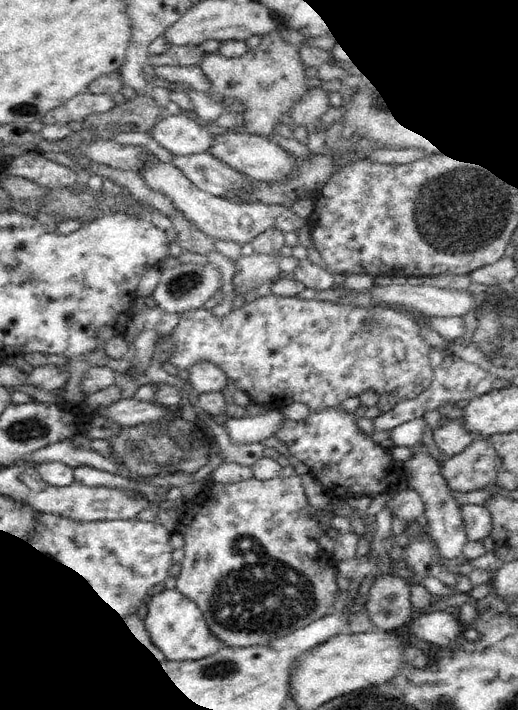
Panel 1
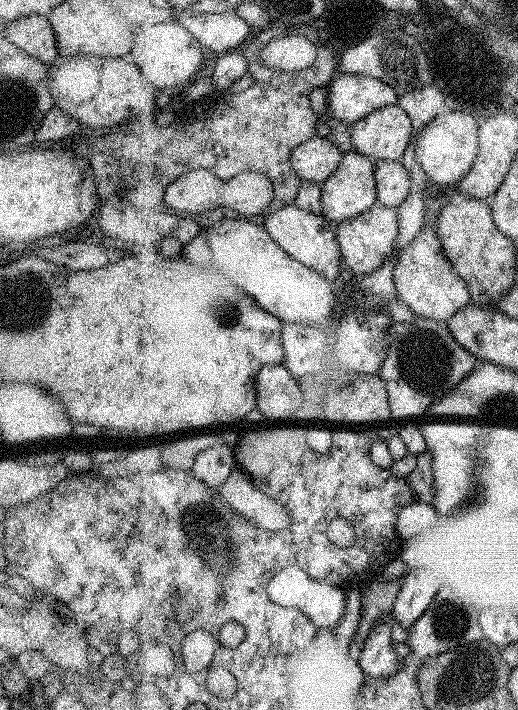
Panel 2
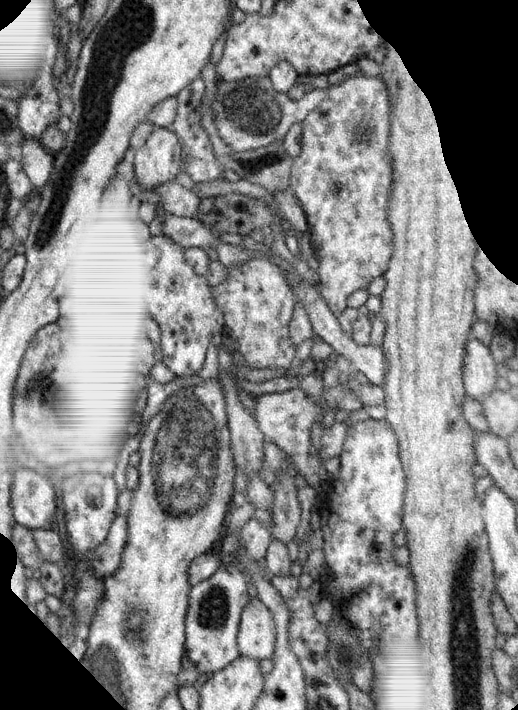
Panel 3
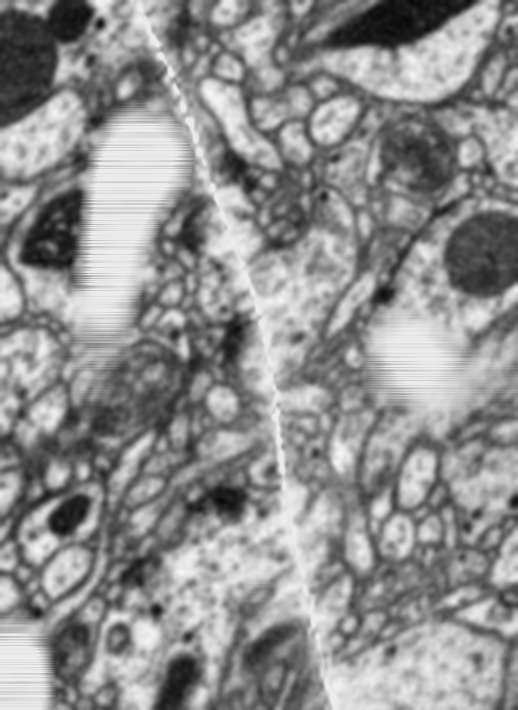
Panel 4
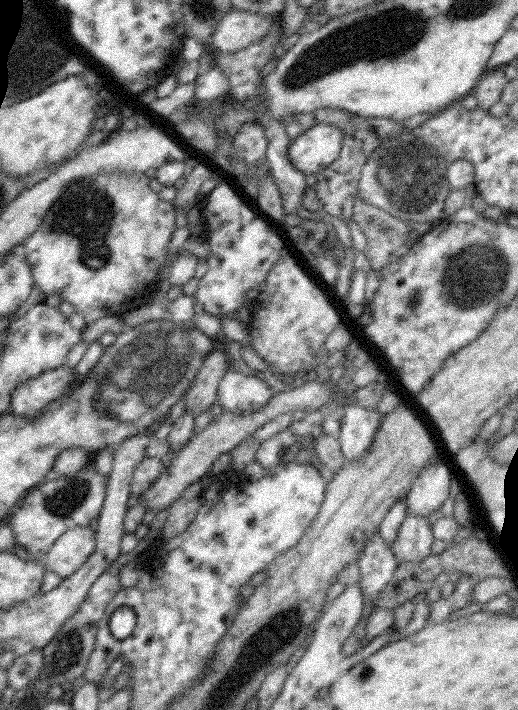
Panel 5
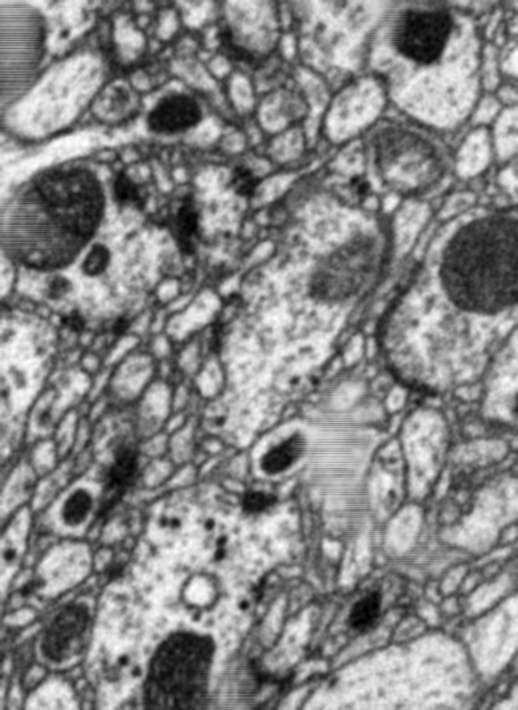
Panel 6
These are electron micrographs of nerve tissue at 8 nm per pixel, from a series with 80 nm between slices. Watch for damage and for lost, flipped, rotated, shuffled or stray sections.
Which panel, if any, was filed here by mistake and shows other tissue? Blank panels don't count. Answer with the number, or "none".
2

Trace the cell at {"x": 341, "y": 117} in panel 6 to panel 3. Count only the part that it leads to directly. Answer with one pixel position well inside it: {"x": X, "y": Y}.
{"x": 158, "y": 162}

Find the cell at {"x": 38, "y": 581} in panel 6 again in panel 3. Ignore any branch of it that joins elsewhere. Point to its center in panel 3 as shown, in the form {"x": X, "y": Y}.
{"x": 257, "y": 629}

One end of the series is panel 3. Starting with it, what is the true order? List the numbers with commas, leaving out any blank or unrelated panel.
3, 5, 4, 1, 6

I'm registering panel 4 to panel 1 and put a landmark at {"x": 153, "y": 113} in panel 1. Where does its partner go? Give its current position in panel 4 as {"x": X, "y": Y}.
{"x": 402, "y": 566}

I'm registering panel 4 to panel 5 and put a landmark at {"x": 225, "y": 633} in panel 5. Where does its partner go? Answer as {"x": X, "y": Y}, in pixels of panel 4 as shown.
{"x": 219, "y": 649}

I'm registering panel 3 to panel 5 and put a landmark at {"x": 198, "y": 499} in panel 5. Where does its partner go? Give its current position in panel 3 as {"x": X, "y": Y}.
{"x": 312, "y": 516}

